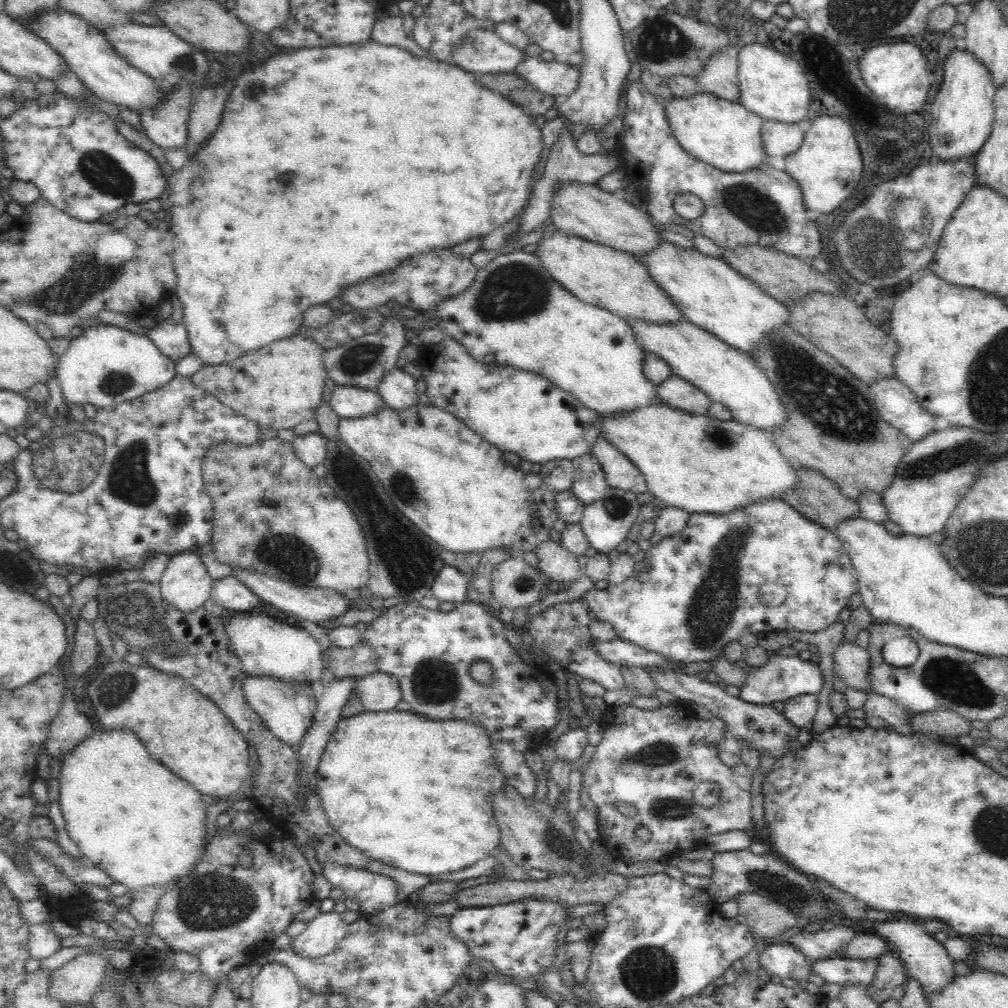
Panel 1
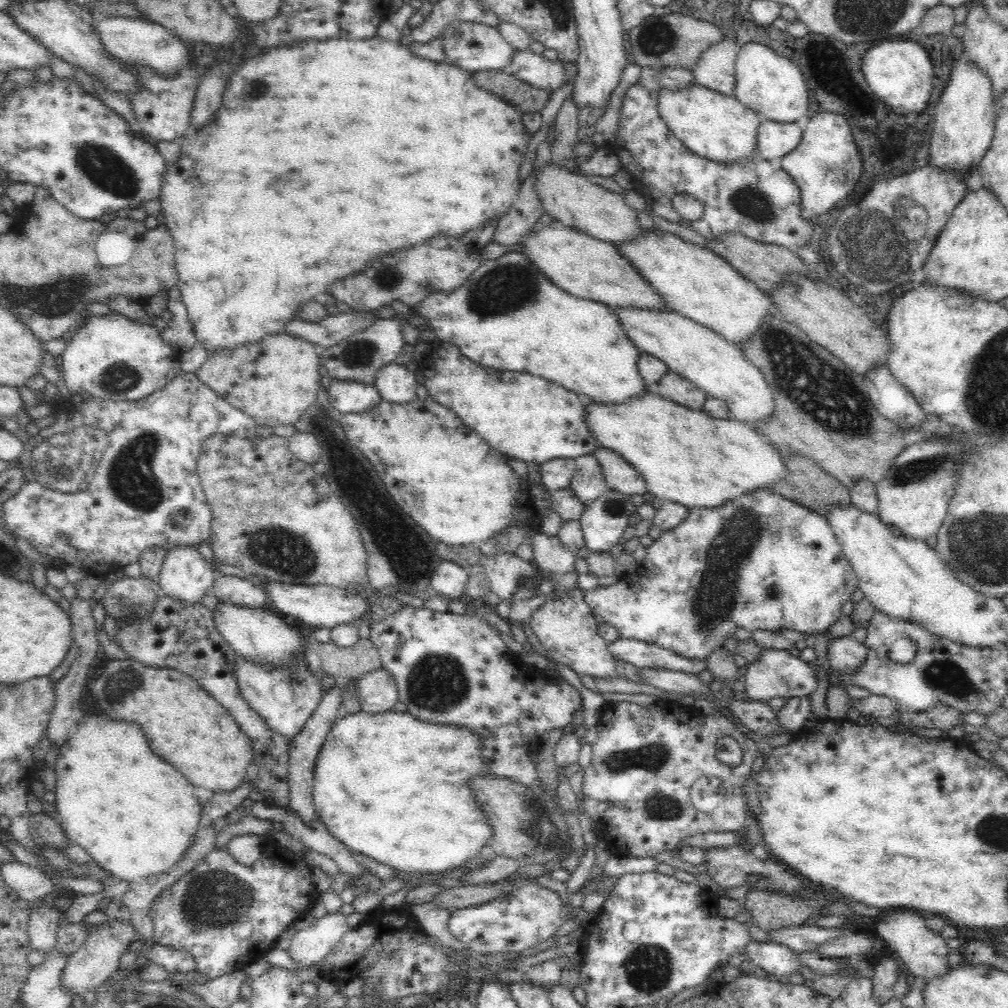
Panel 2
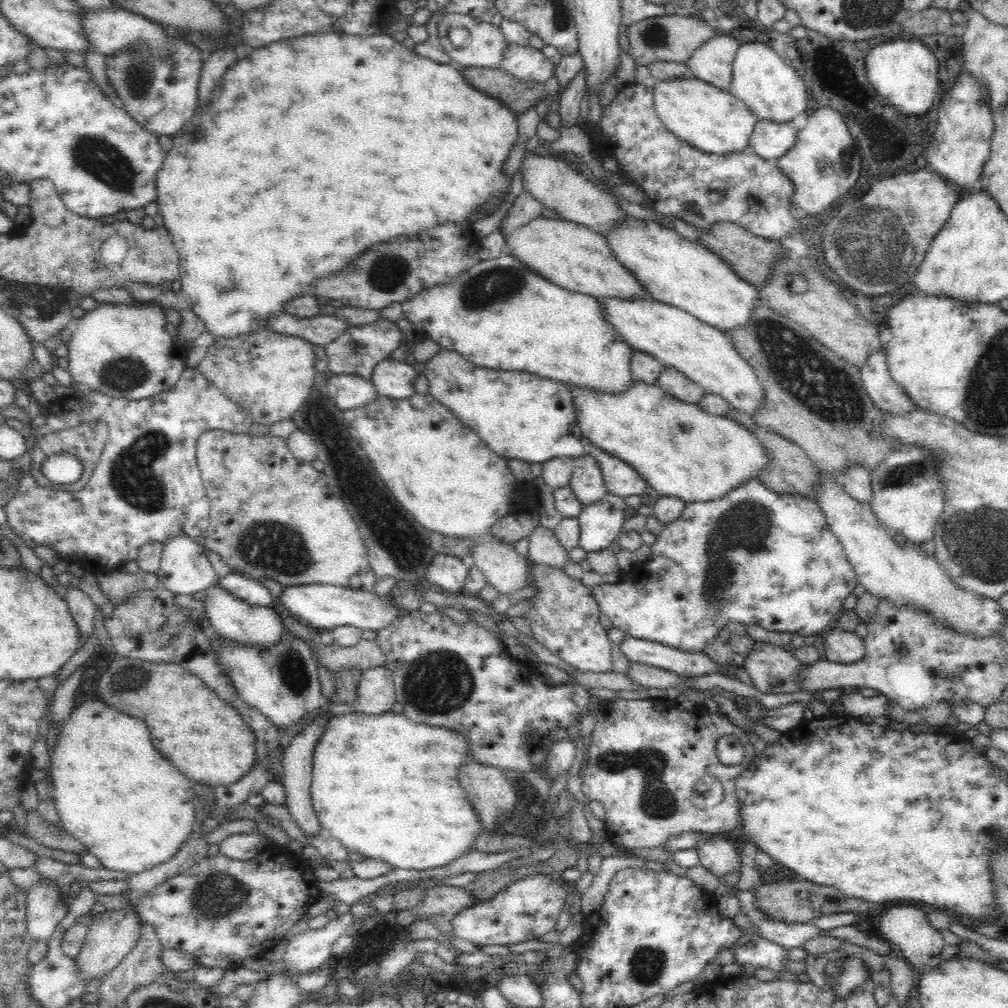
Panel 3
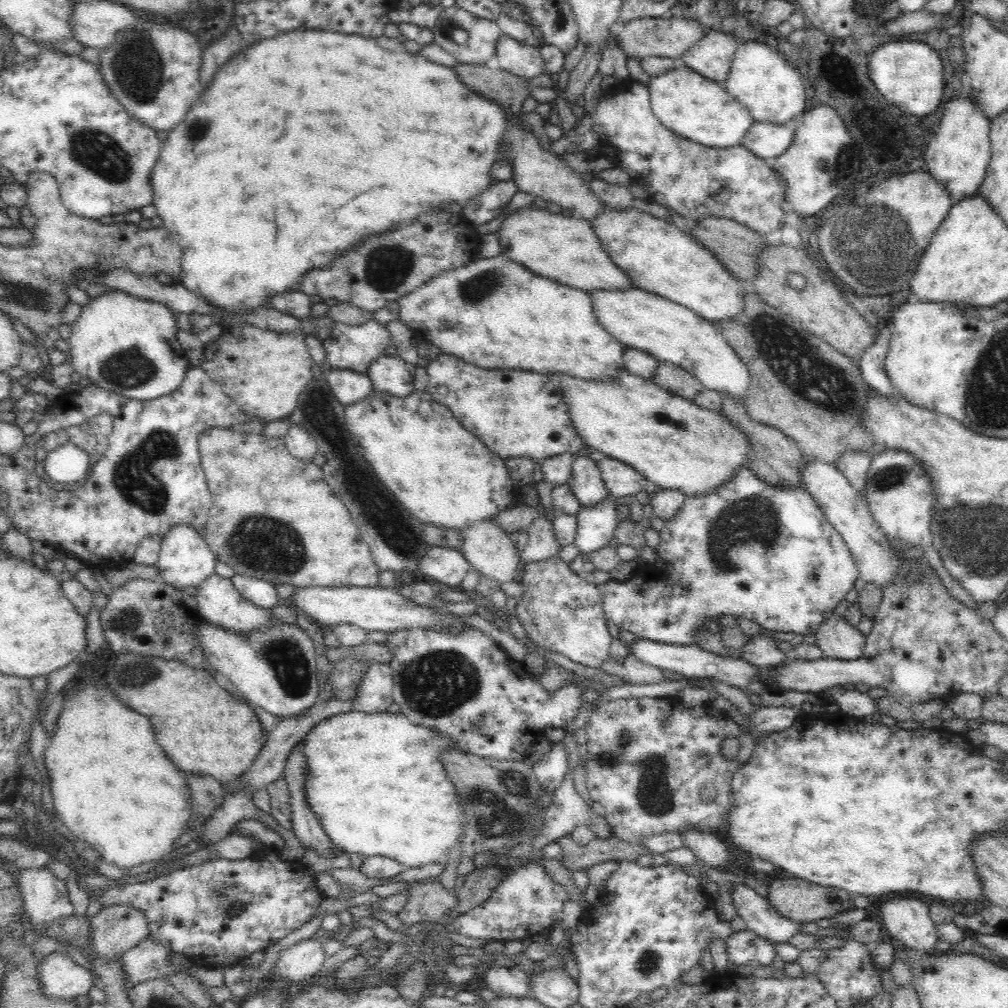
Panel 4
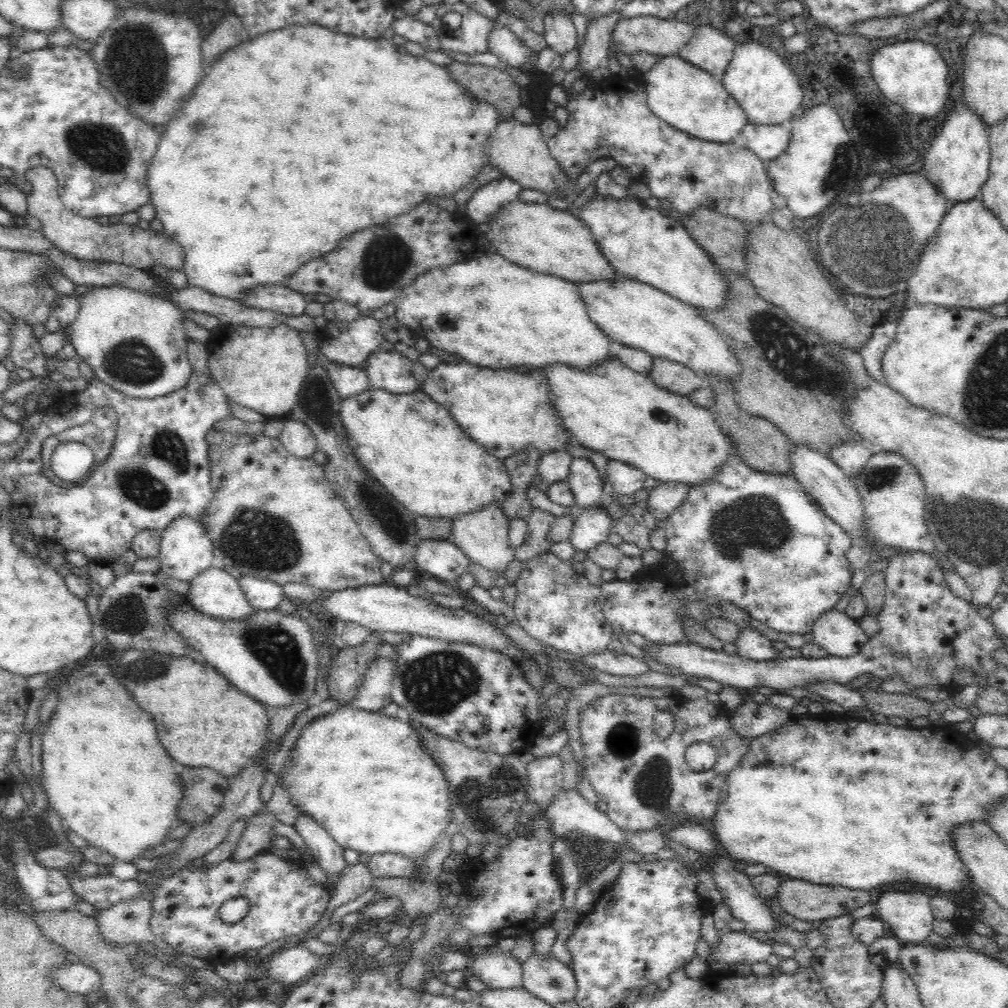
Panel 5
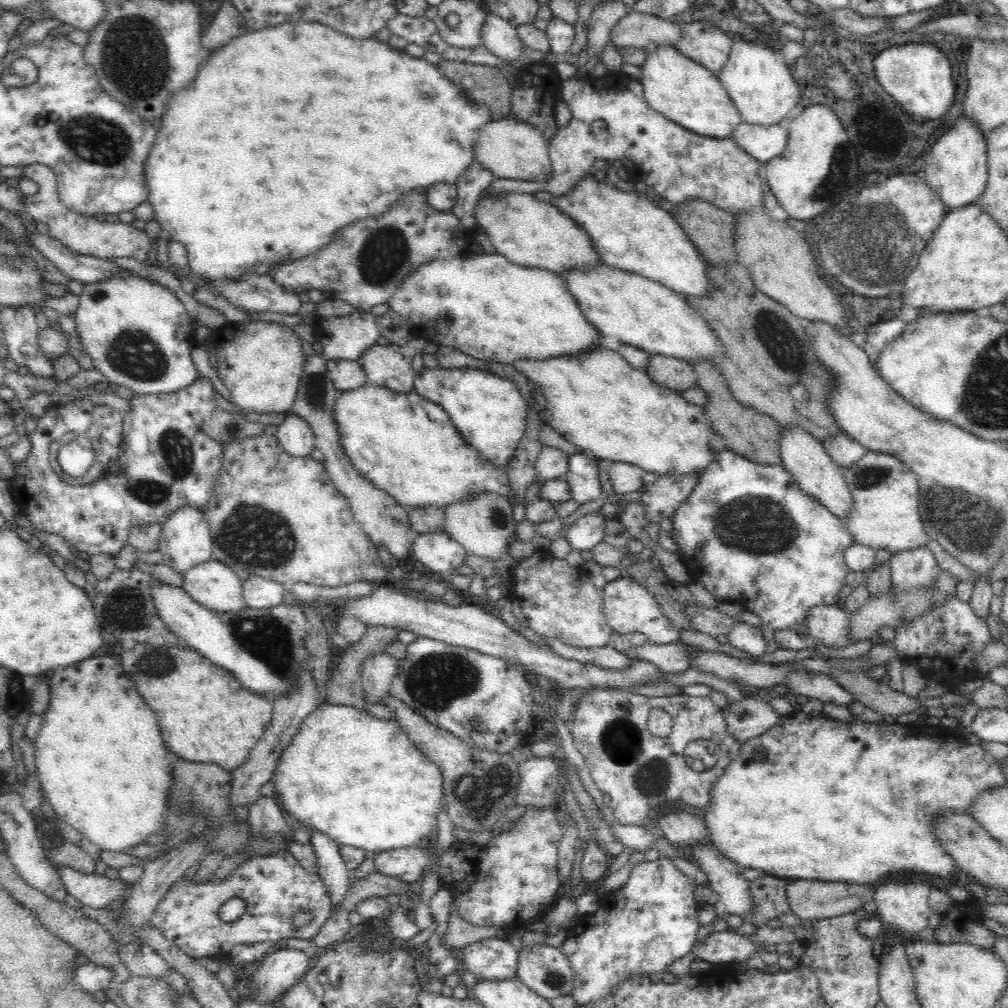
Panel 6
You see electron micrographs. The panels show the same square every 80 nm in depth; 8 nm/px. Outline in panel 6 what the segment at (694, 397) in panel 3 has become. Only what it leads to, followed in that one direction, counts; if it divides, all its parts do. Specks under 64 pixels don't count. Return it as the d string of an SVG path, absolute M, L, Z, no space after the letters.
M659 354L649 355L646 372L655 383L673 391L682 392L697 386L693 367L685 360Z

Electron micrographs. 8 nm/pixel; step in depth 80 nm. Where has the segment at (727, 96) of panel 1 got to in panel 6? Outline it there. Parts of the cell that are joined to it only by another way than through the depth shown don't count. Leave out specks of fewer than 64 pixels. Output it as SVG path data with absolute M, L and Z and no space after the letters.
M708 22L683 23L681 29L682 36L676 46L678 52L719 78L735 38Z

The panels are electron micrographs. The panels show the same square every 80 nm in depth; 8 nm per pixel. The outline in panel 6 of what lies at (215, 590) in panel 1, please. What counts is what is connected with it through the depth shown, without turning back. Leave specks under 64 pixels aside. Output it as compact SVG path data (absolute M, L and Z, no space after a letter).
M255 575L241 582L242 597L246 607L254 609L275 608L283 604L287 587Z

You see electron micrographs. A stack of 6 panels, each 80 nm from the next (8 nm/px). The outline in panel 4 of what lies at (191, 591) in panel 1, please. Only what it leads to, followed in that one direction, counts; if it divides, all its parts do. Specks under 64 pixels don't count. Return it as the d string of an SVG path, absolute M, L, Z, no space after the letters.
M179 524L171 528L161 540L159 560L156 566L159 571L157 581L164 582L176 590L183 588L200 588L210 576L215 574L215 565L218 563L212 549L203 539L202 532L190 527L188 524Z

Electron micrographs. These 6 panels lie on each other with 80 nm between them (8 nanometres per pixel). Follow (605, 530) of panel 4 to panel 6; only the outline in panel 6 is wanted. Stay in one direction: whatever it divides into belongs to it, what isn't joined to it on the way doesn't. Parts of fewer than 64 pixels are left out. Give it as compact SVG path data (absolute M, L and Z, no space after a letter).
M600 512L580 516L568 527L565 537L574 550L592 550L603 541L607 520Z

